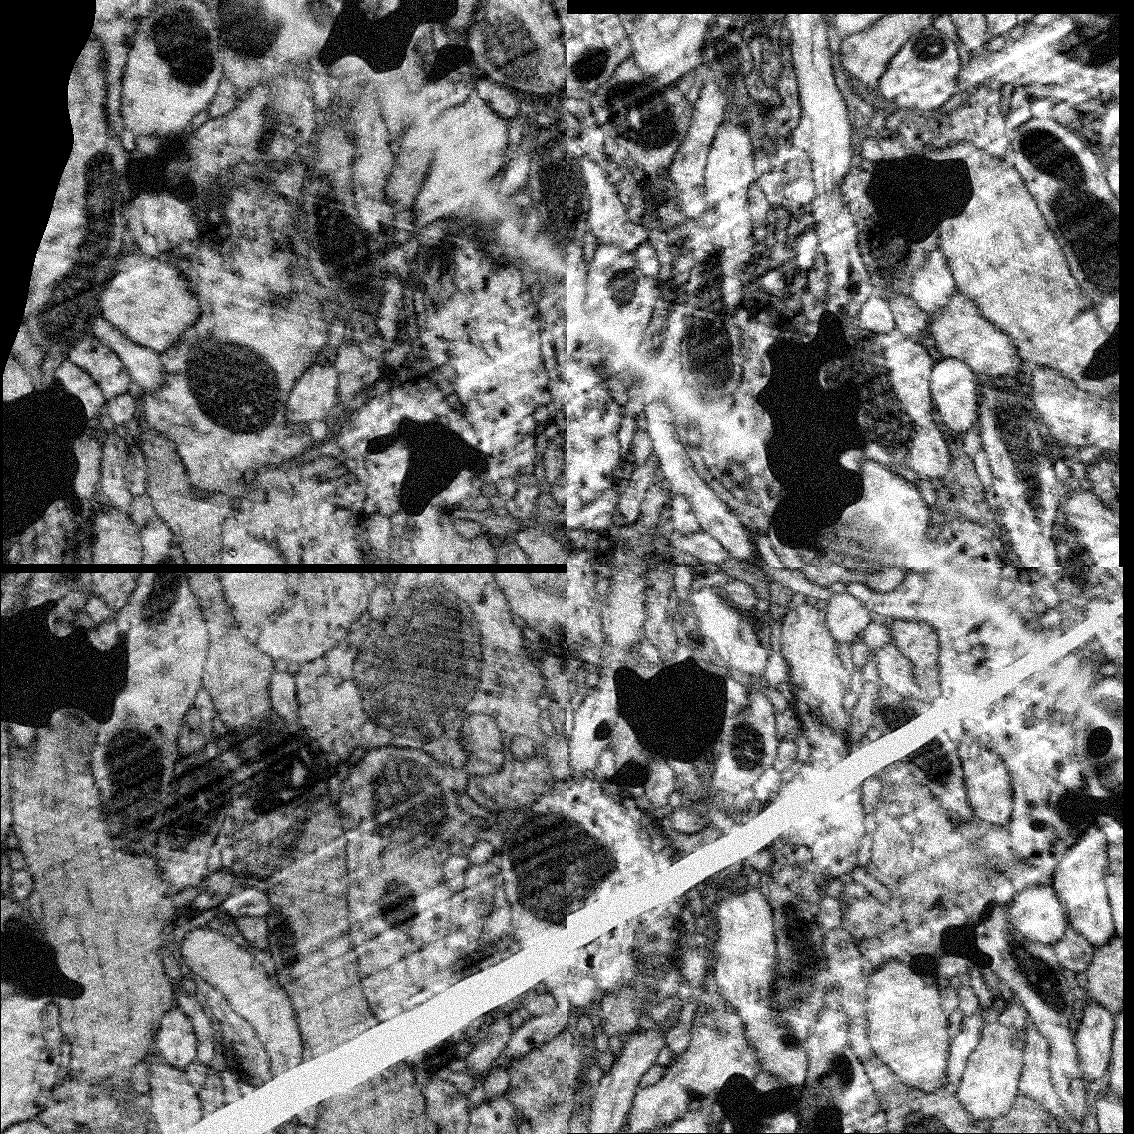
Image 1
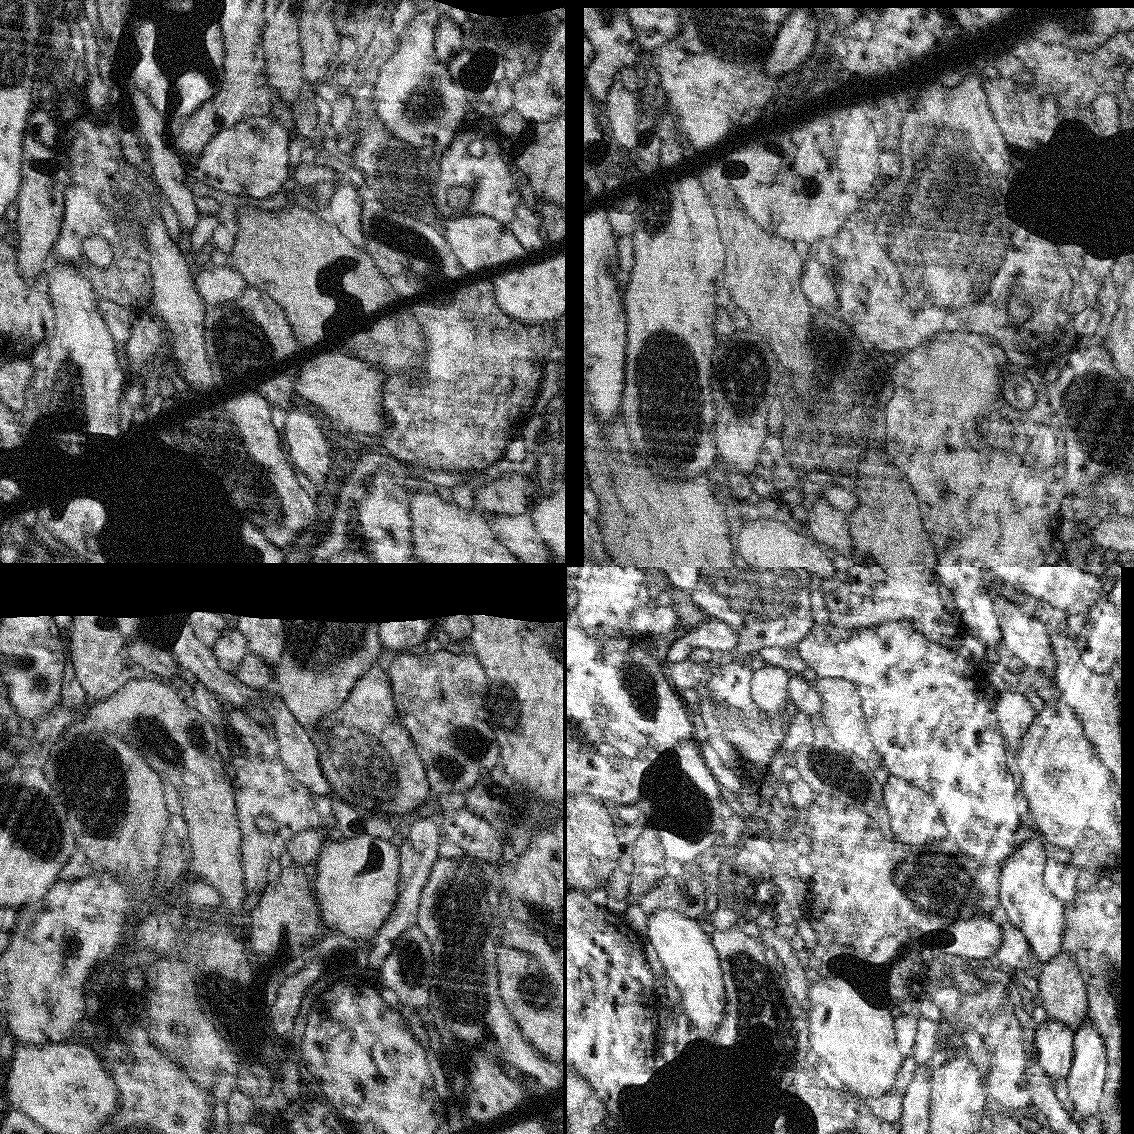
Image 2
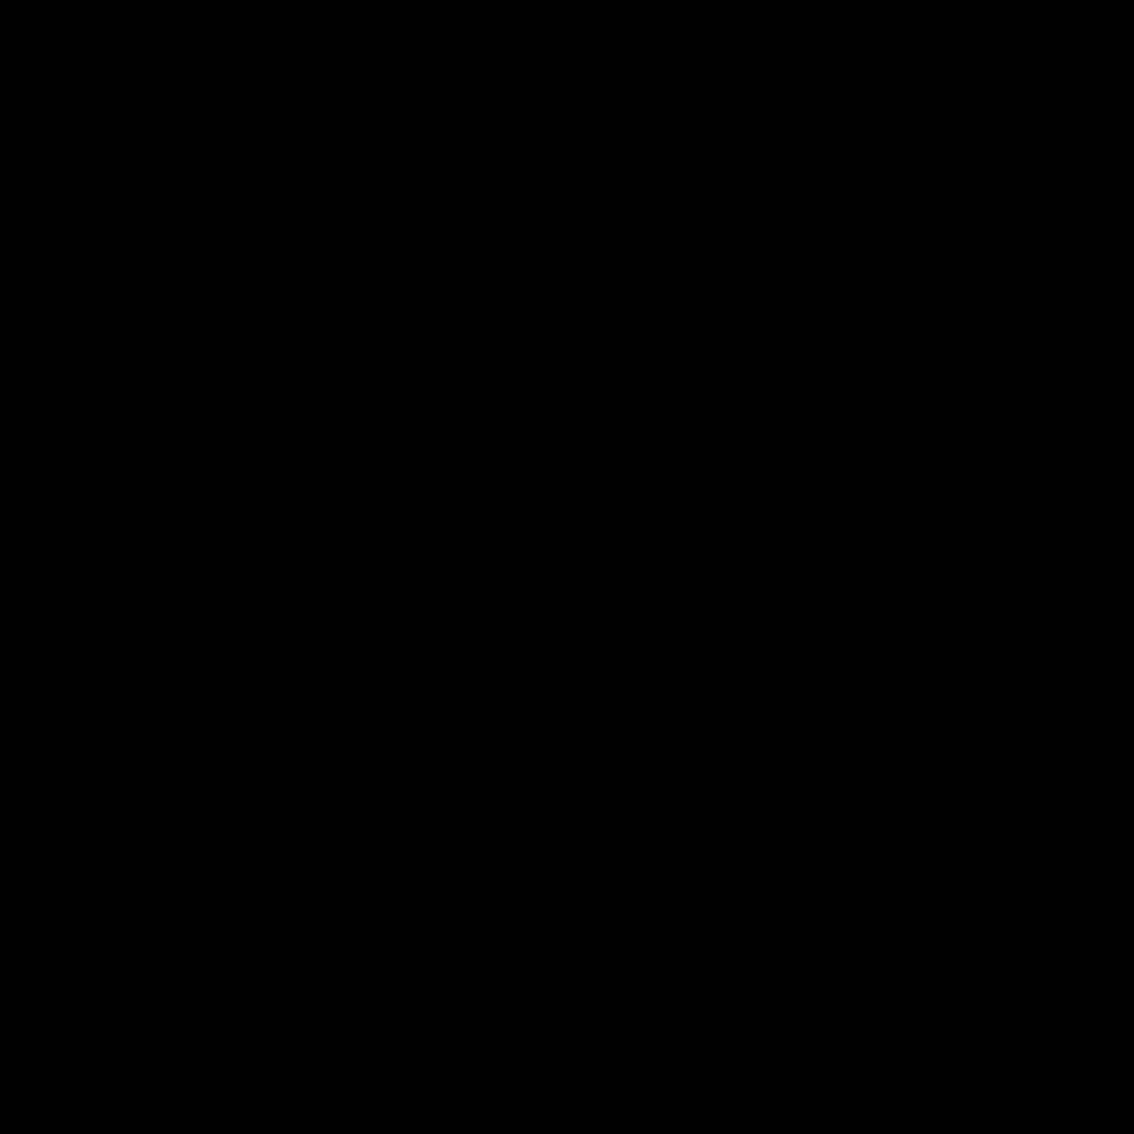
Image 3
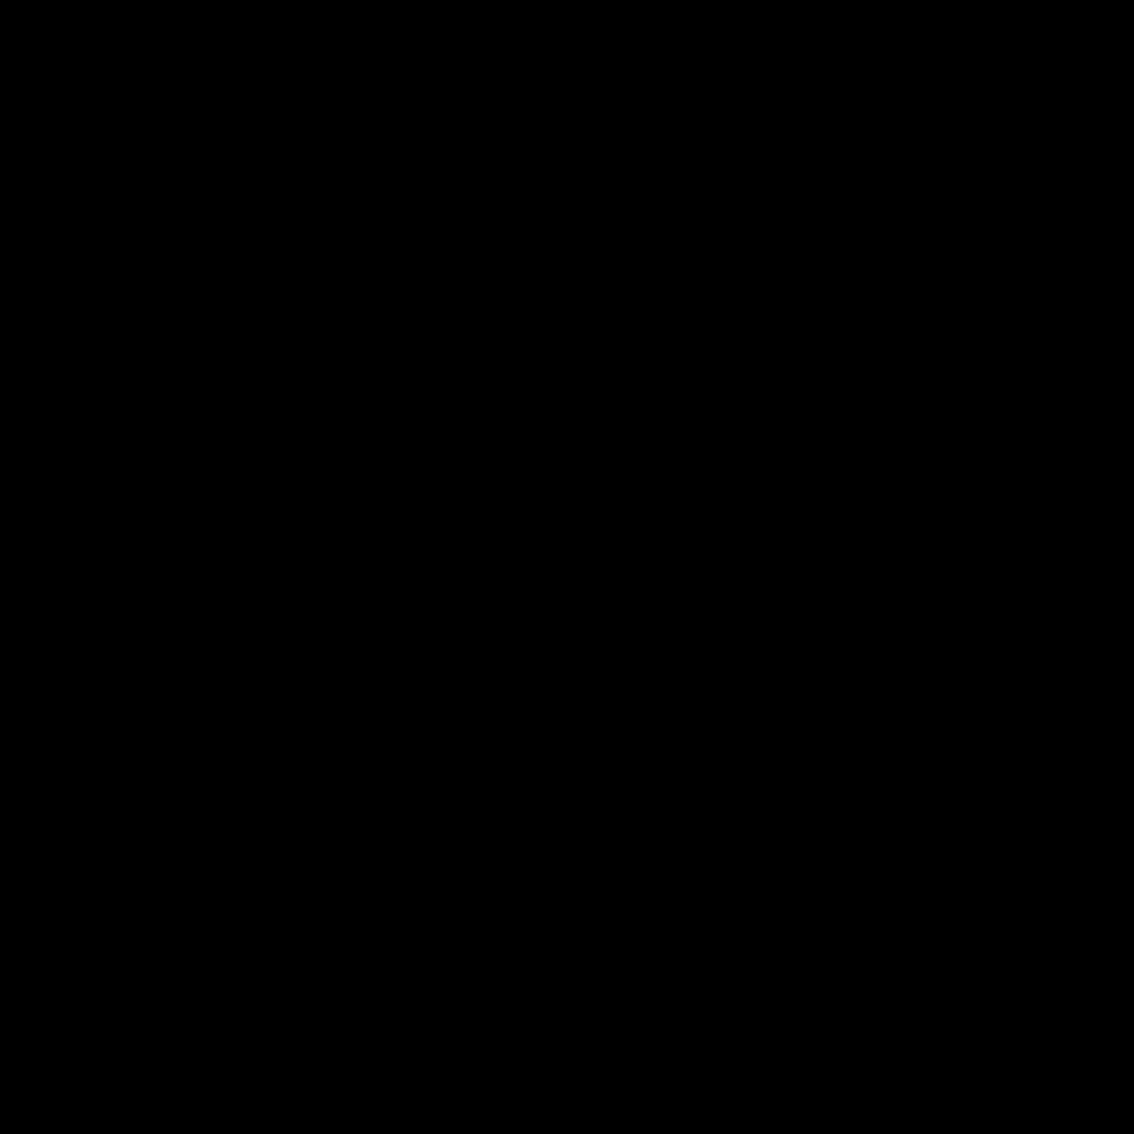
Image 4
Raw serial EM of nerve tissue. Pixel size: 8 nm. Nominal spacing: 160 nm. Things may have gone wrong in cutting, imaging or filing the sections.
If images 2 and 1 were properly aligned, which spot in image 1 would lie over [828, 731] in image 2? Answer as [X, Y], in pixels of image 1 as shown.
[896, 673]

